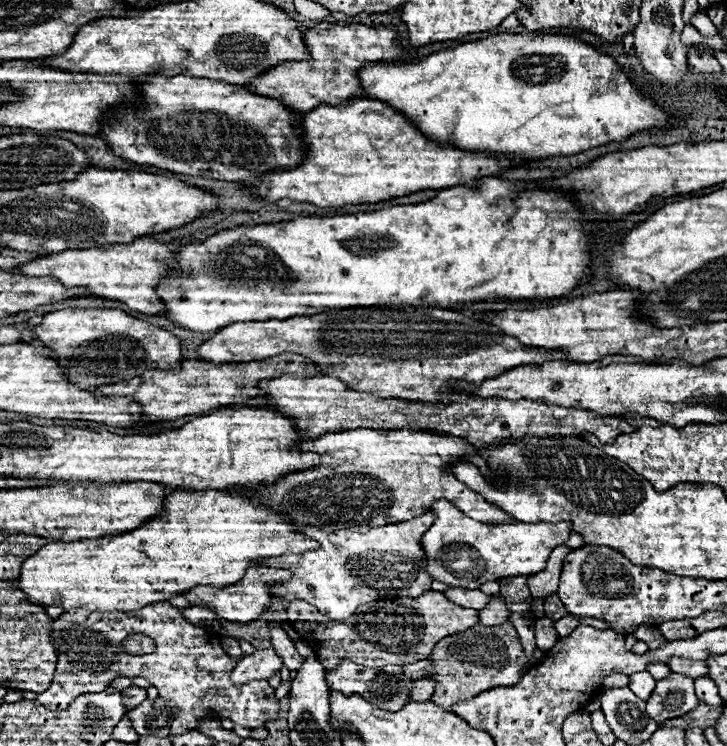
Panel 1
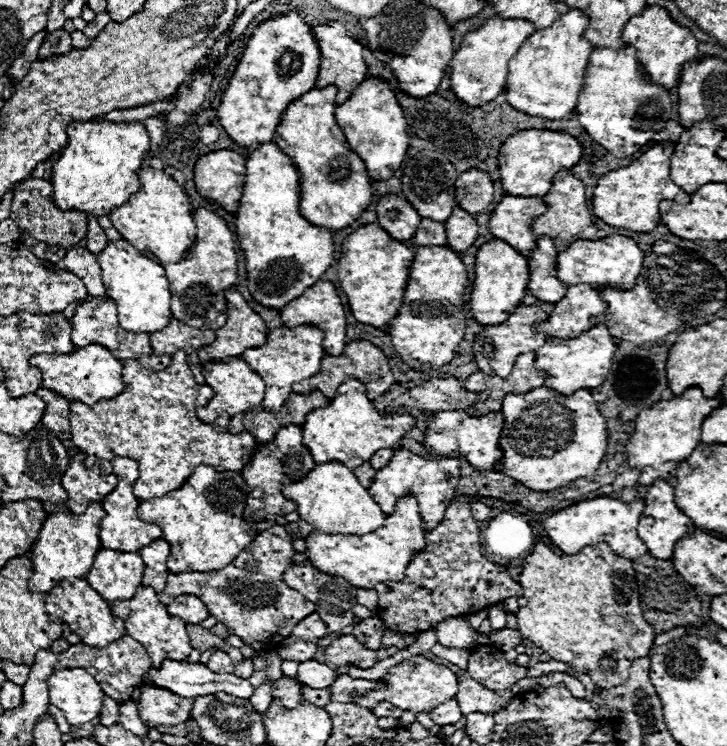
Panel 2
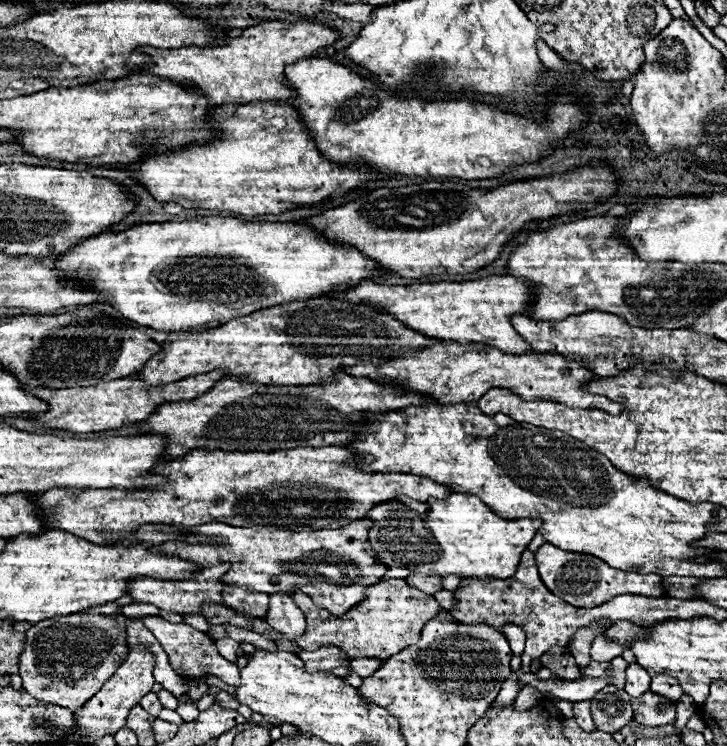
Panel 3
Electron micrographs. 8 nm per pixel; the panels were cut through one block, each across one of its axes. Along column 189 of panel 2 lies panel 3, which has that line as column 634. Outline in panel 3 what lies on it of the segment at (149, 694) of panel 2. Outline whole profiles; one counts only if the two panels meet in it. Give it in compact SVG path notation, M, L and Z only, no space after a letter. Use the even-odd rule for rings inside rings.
M646 692L646 696L638 696L638 700L630 702L634 708L634 720L642 726L664 726L672 724L676 718L676 706L658 694Z

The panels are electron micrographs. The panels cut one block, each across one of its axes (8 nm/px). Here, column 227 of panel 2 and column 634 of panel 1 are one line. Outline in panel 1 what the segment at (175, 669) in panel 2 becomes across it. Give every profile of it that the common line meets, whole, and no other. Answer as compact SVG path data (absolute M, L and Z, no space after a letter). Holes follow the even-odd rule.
M636 672L630 676L630 684L628 688L640 698L640 700L648 700L652 690L654 690L654 684L656 680L648 674L648 672Z

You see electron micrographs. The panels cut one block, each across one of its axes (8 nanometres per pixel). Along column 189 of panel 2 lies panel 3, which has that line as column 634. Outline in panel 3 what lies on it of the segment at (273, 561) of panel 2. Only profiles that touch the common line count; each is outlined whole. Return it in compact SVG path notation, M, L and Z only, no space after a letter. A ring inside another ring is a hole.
M544 544L538 548L536 566L538 566L542 582L554 594L578 608L592 608L614 596L620 596L622 592L634 592L638 596L664 596L662 576L658 574L638 574L638 572L614 570L606 562L598 560L596 556L580 554L580 552L566 552L552 544Z

